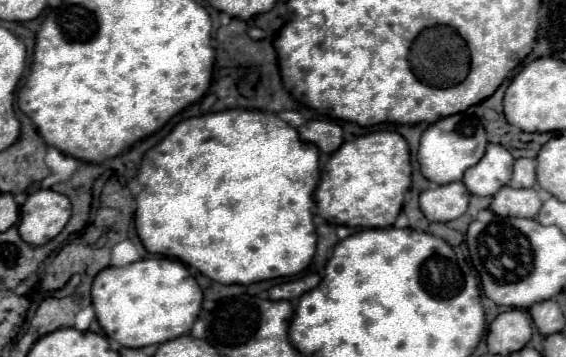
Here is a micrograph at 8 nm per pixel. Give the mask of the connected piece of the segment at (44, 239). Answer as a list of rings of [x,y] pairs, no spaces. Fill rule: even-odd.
[[[39,189],[21,205],[19,235],[29,245],[45,245],[57,237],[71,217],[71,203],[65,195]]]

